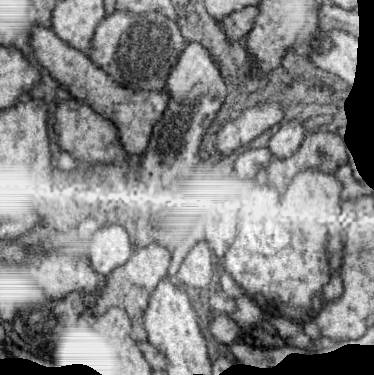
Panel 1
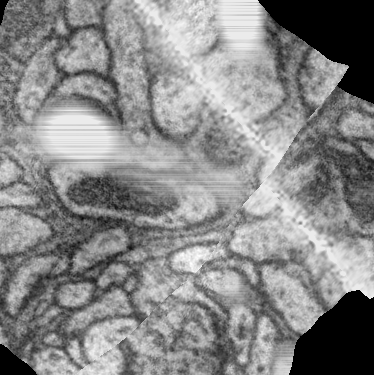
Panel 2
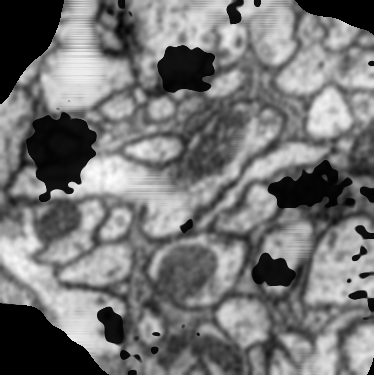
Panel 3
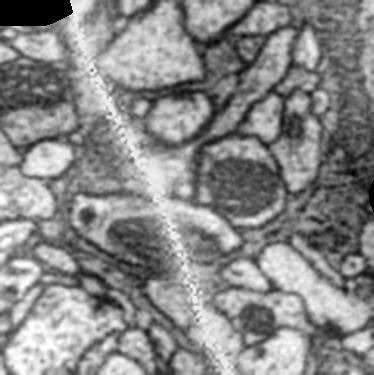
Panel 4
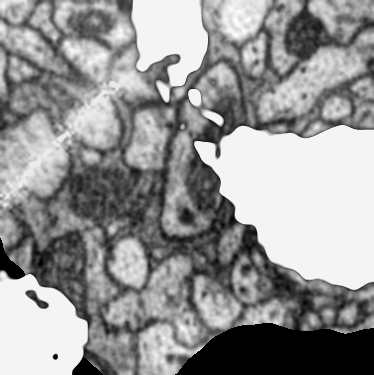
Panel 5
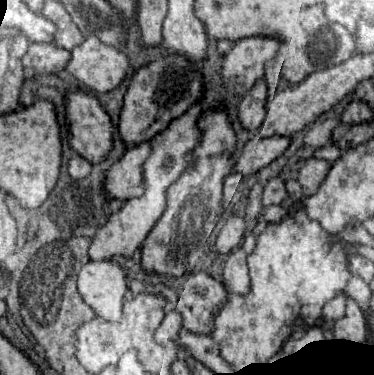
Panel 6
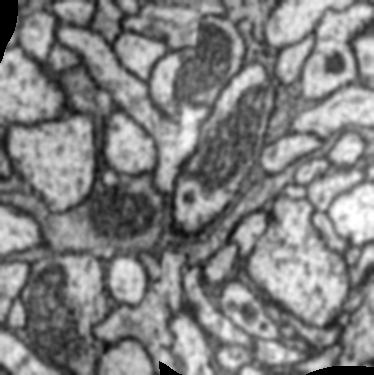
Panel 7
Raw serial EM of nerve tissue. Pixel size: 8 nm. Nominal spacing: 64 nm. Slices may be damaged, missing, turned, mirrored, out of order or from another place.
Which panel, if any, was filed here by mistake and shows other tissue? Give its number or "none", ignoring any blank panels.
none

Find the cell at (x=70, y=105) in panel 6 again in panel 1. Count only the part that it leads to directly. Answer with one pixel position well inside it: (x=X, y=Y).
(x=88, y=137)

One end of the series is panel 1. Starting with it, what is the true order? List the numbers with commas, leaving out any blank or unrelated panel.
1, 2, 7, 4, 5, 3, 6

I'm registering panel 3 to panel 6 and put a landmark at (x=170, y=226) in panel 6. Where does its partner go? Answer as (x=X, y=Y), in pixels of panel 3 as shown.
(x=247, y=141)

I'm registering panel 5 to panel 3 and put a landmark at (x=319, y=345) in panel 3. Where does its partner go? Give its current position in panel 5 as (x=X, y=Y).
(x=0, y=81)

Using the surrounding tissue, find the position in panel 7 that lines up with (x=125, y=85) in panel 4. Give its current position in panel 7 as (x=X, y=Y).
(x=82, y=190)

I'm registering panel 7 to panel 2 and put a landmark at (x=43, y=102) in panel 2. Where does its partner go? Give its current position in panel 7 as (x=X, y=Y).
(x=208, y=14)

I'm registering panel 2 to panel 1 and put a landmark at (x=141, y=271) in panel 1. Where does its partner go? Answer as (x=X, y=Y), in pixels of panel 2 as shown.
(x=255, y=235)

